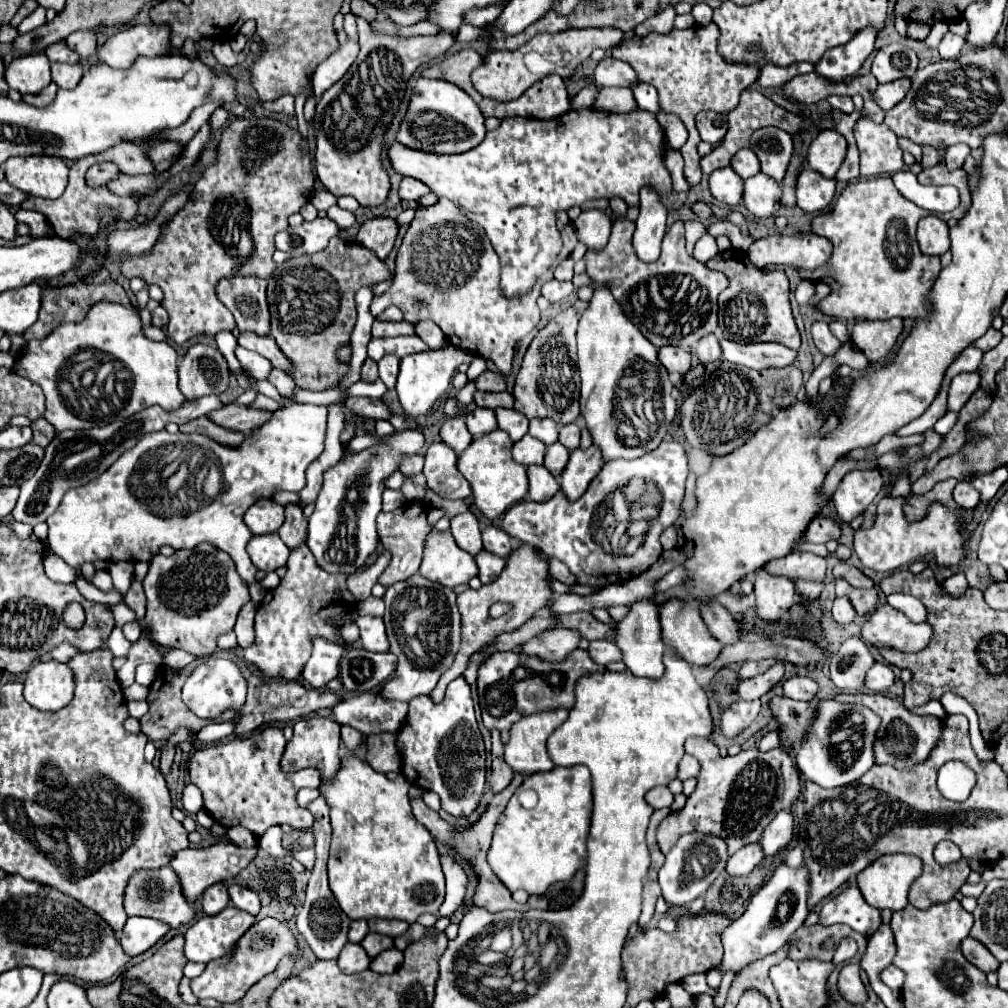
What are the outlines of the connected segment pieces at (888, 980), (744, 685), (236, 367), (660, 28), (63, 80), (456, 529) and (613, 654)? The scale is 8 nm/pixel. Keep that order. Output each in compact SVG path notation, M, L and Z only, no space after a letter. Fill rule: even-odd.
M890 965L886 967L882 973L880 973L880 979L894 991L900 991L902 985L904 985L904 971L898 969L896 965Z
M778 661L774 667L770 667L766 673L762 675L756 675L748 681L740 681L738 683L738 695L746 701L752 701L752 699L758 699L762 695L766 695L770 689L782 679L784 675L784 665L782 661Z
M222 331L220 335L216 335L216 347L224 353L224 357L226 357L226 361L228 361L228 365L230 365L230 371L236 375L236 377L246 377L248 379L248 383L250 385L254 385L254 377L250 377L248 373L244 373L242 369L240 369L240 361L236 361L236 355L234 355L234 349L238 347L238 343L236 343L236 337L230 333L230 331Z
M672 5L664 7L660 13L656 13L656 17L650 17L648 21L640 23L634 31L636 35L648 35L650 31L656 31L656 33L668 33L674 29L674 19L676 19L676 11Z
M52 63L52 81L60 89L74 89L80 83L82 75L84 75L84 69L80 63L74 63L74 65Z
M462 513L462 515L452 517L452 535L458 547L468 551L470 555L476 555L482 551L480 527L478 527L478 519L474 517L474 513Z
M604 641L604 643L590 643L588 653L600 665L608 665L608 663L614 663L614 661L622 661L620 649L614 643L608 643L608 641Z

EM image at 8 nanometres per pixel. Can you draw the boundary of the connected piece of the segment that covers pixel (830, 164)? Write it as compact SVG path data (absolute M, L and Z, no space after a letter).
M832 129L820 131L820 135L808 147L808 167L832 179L840 169L846 155L846 139Z

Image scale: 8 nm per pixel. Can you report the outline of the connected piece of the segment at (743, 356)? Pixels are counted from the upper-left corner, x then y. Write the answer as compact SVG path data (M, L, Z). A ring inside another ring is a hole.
M718 333L722 345L722 359L748 369L780 369L796 363L798 353L786 345L776 343L732 343Z

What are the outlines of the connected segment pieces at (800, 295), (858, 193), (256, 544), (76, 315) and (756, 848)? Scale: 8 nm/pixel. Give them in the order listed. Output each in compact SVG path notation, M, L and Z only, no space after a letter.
M802 281L796 289L796 301L798 305L810 305L810 299L816 295L814 283L812 281Z
M890 177L850 183L832 211L824 211L812 221L812 233L830 239L834 251L824 267L802 271L800 275L812 281L834 279L838 283L836 291L818 303L818 309L840 319L872 321L888 321L892 317L918 319L928 315L928 293L942 263L940 257L924 255L918 247L914 227L926 215L930 211L920 209L900 195Z
M268 533L268 535L254 535L248 541L248 555L260 571L270 573L286 565L290 549L284 545L278 533Z
M76 283L74 287L62 287L62 289L50 289L46 287L42 291L42 309L38 315L36 325L32 325L24 337L28 341L32 339L44 339L48 337L60 323L80 323L88 311L98 303L98 301L112 301L112 303L120 303L126 309L134 309L134 305L130 303L126 291L118 285L118 283L108 283L108 285L86 285L86 283Z
M758 843L746 845L738 853L734 853L726 863L726 873L732 877L744 877L748 875L760 861L764 859L764 853Z

